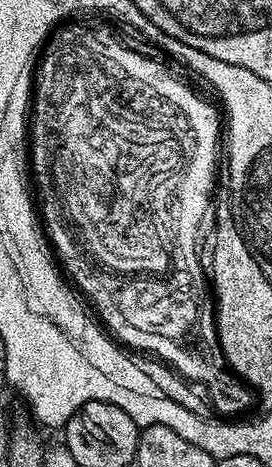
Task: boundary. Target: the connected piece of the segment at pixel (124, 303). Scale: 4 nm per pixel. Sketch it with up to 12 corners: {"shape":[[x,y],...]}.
{"shape":[[107,29],[31,76],[68,279],[122,345],[230,371],[197,257],[217,112]]}

